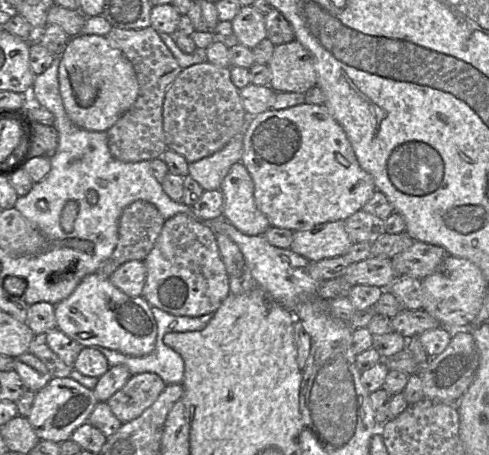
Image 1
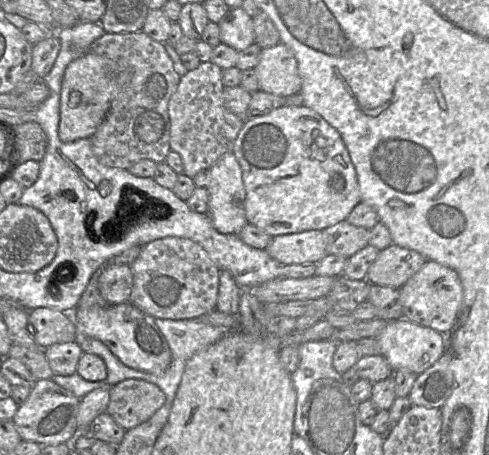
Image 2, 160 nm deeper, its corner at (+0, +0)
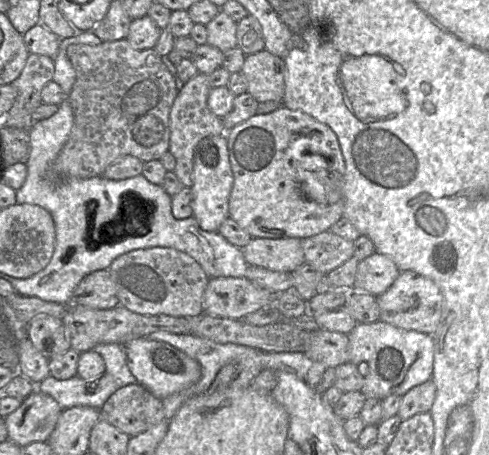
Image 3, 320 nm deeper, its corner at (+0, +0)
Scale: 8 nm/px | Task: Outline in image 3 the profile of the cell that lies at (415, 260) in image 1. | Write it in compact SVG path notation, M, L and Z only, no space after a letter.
M375 251L359 261L353 288L378 296L393 284L399 274L400 270L390 257Z

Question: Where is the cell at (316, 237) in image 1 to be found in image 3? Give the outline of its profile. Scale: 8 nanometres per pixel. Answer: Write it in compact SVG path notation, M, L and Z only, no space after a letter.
M255 238L242 249L249 266L291 273L305 263L301 241L298 238Z

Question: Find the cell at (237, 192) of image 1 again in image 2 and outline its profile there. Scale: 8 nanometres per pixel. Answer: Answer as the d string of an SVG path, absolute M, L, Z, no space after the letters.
M232 151L223 154L208 169L206 188L209 193L208 214L215 229L223 234L238 234L248 223L244 208L246 191L241 167Z

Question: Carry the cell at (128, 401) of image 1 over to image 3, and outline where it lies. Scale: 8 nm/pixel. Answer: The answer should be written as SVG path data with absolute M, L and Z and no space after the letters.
M135 383L120 387L106 400L100 419L133 437L159 424L165 416L161 400Z

